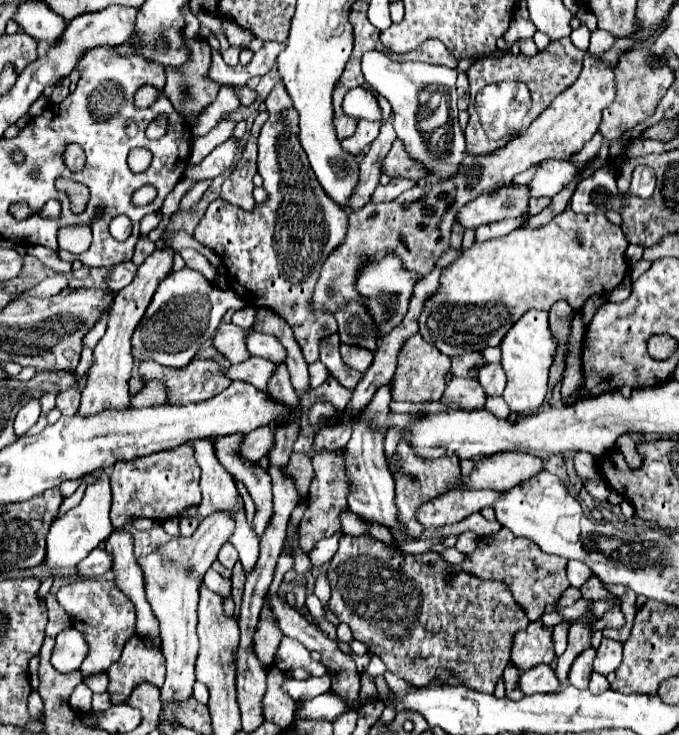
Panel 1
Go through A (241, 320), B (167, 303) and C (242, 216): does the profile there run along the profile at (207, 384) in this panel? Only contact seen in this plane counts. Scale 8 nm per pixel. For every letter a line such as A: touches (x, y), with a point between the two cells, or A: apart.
A: apart
B: touches (168, 366)
C: apart

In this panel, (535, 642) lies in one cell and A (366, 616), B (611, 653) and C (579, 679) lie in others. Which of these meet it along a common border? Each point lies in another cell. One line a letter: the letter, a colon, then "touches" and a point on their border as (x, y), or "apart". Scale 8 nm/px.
A: touches (513, 640)
B: apart
C: apart

